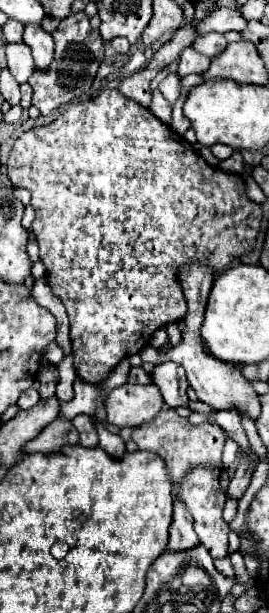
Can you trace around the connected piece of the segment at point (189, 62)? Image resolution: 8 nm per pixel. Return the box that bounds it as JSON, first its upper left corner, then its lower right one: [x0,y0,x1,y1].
[177,47,209,77]

